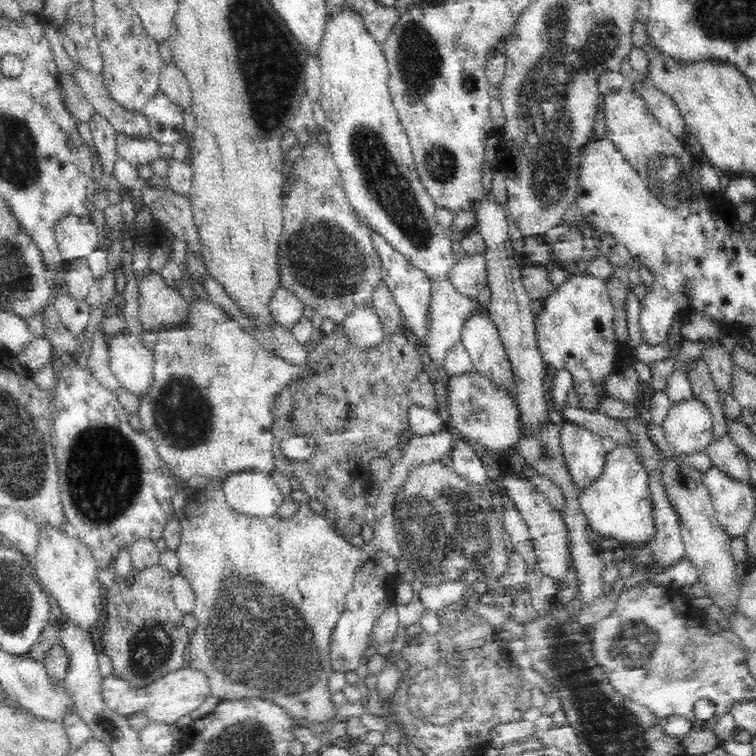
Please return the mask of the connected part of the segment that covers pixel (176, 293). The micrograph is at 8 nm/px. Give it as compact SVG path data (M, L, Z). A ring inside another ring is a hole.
M150 271L139 282L139 320L144 329L176 325L189 316L189 304L178 288L170 288L160 272Z

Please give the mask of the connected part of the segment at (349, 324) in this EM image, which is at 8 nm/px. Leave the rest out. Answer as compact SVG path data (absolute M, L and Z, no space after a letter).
M372 307L356 308L342 323L347 337L362 349L377 347L388 336Z

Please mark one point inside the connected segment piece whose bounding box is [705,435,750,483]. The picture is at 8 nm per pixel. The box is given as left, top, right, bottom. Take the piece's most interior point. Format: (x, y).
(725, 454)

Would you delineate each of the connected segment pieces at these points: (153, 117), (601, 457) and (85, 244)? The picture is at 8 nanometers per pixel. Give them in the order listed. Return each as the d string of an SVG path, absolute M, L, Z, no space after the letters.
M162 92L156 93L144 105L142 112L148 119L151 138L161 144L178 144L180 140L188 140L184 131L183 110L178 104L174 104L168 96Z
M562 421L560 427L560 443L574 484L580 488L588 488L604 470L607 452L601 438L594 431Z
M69 215L57 221L53 228L53 236L57 241L57 246L66 262L75 261L78 259L89 259L92 253L100 249L99 232L89 216Z

